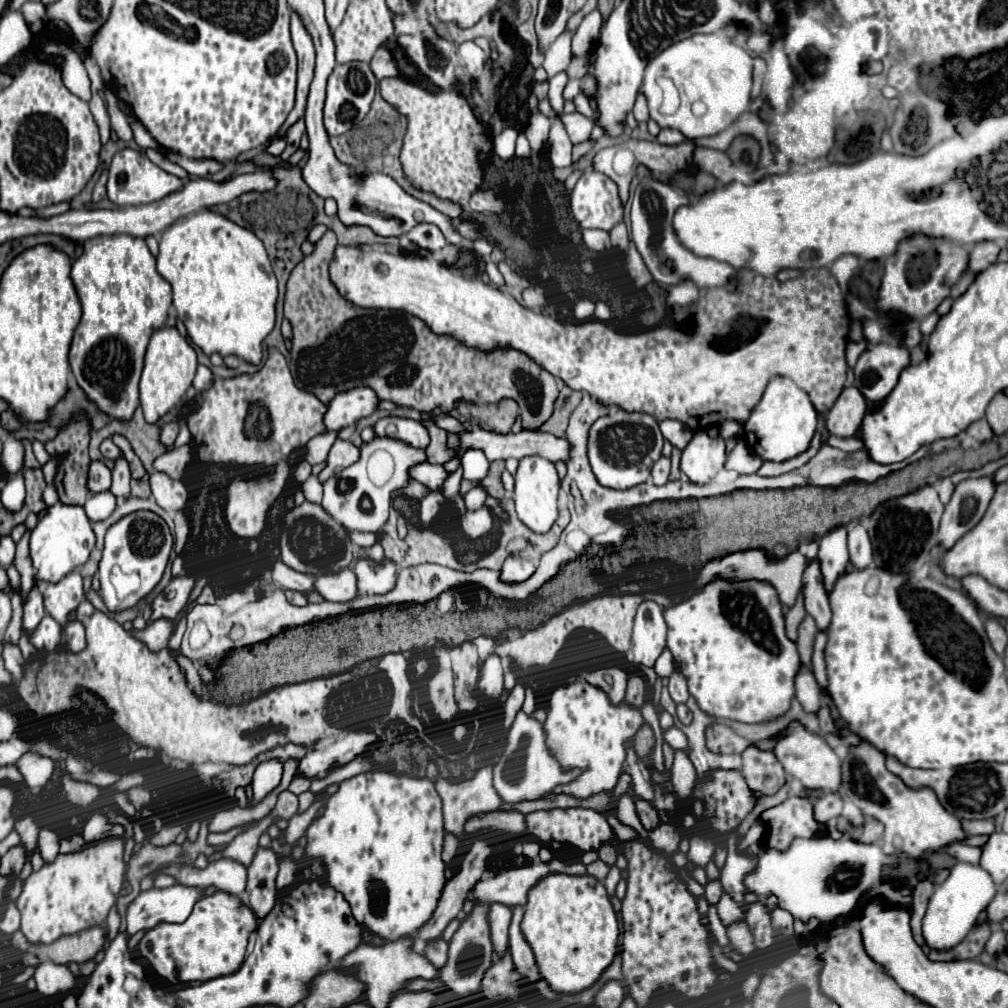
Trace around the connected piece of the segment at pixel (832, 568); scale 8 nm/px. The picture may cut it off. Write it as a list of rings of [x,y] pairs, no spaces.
[[[846,528],[830,530],[822,540],[818,548],[818,564],[822,574],[824,590],[830,594],[834,588],[834,582],[840,574],[846,572],[848,566],[848,550],[846,550]]]

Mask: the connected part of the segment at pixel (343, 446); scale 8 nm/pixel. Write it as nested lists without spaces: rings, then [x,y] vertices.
[[[338,438],[338,440],[334,442],[332,450],[330,450],[326,468],[320,472],[320,480],[326,482],[330,476],[334,476],[334,474],[338,474],[340,470],[344,470],[346,466],[354,464],[358,458],[360,458],[358,446],[354,446],[354,444],[348,442],[348,440],[340,440],[340,438]]]

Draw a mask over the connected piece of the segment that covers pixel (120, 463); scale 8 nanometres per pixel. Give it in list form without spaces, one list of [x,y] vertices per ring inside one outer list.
[[[124,458],[116,460],[116,468],[112,472],[112,486],[110,492],[116,498],[130,498],[130,468]]]

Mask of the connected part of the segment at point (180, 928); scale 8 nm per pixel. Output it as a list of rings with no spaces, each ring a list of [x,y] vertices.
[[[217,891],[214,896],[204,896],[198,900],[194,912],[184,924],[160,924],[148,930],[138,944],[138,950],[170,984],[206,982],[232,974],[242,966],[248,936],[256,928],[256,914],[238,896]]]

